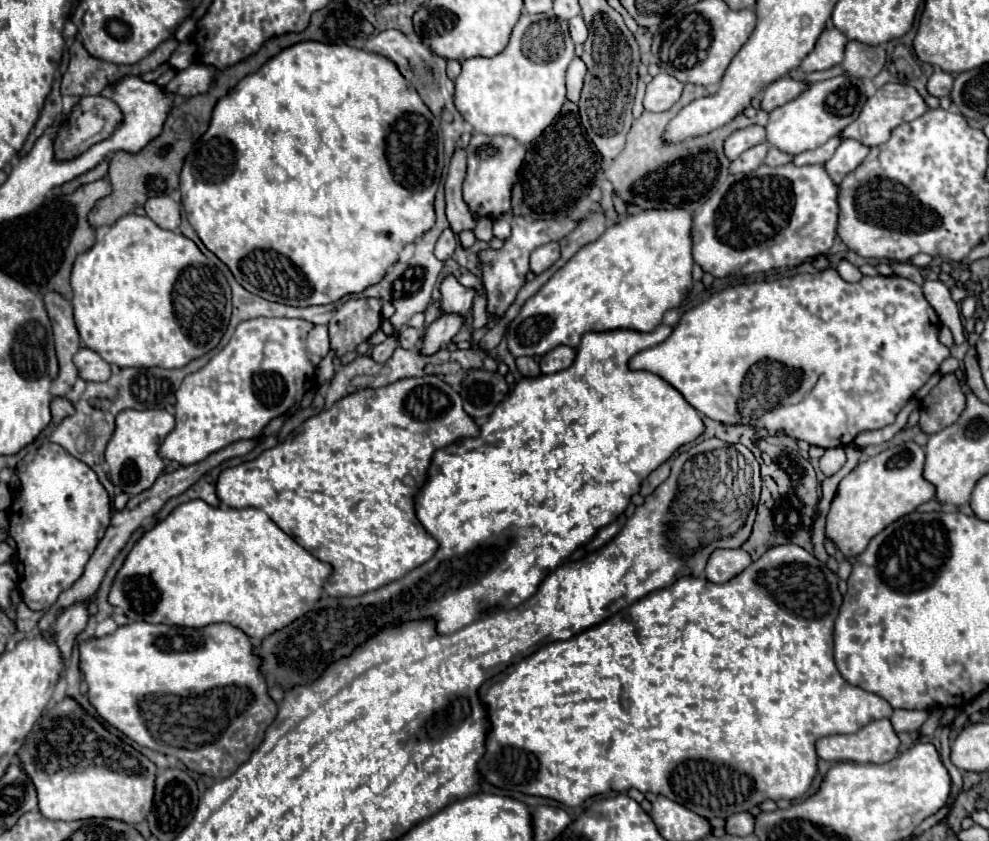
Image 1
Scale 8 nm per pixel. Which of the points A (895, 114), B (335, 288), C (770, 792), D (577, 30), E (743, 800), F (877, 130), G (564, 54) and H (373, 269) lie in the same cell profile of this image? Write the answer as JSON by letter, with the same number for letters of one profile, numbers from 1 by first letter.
{"A":1,"B":2,"C":3,"D":4,"E":3,"F":1,"G":5,"H":2}

